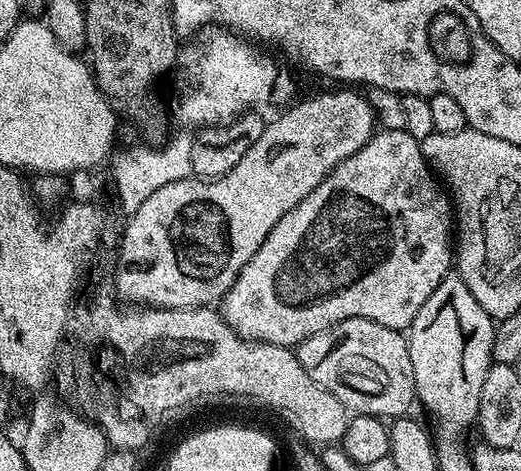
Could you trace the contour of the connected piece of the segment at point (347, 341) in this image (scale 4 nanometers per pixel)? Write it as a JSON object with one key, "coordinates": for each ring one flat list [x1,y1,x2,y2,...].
{"coordinates":[[348,318,323,332,315,332,315,336,303,340,301,345,296,347,295,353,307,376,311,376,315,384,323,384,323,388,330,390,345,405,346,410,353,414,374,414,376,418,392,420,408,415,409,405,414,405,417,389,409,339,400,330,375,324,375,320]]}

